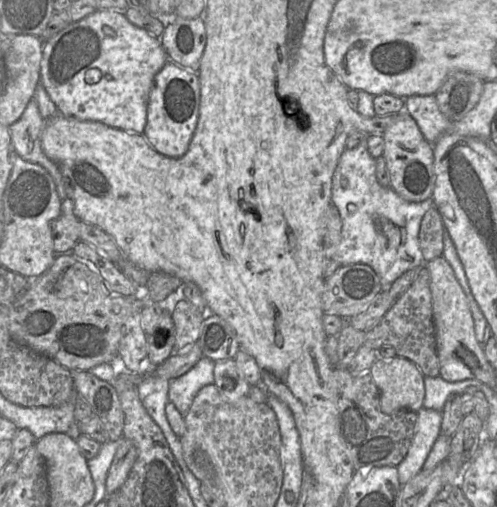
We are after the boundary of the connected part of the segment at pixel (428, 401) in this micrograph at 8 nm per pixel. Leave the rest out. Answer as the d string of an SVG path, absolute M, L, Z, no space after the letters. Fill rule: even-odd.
M440 375L436 377L425 376L425 397L423 406L428 409L442 411L447 398L453 393L465 393L466 388L481 385L475 380L465 379L450 382Z

